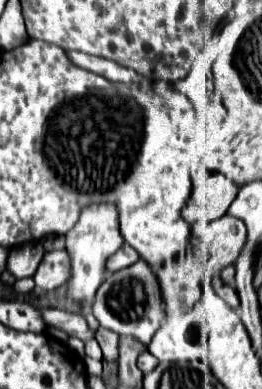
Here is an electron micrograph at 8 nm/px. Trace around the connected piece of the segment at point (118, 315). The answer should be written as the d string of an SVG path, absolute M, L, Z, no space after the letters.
M145 260L135 262L129 268L113 272L101 286L93 302L93 314L101 326L117 332L135 336L143 344L151 342L151 336L157 332L161 320L165 318L165 306L161 298L161 286L153 270Z

